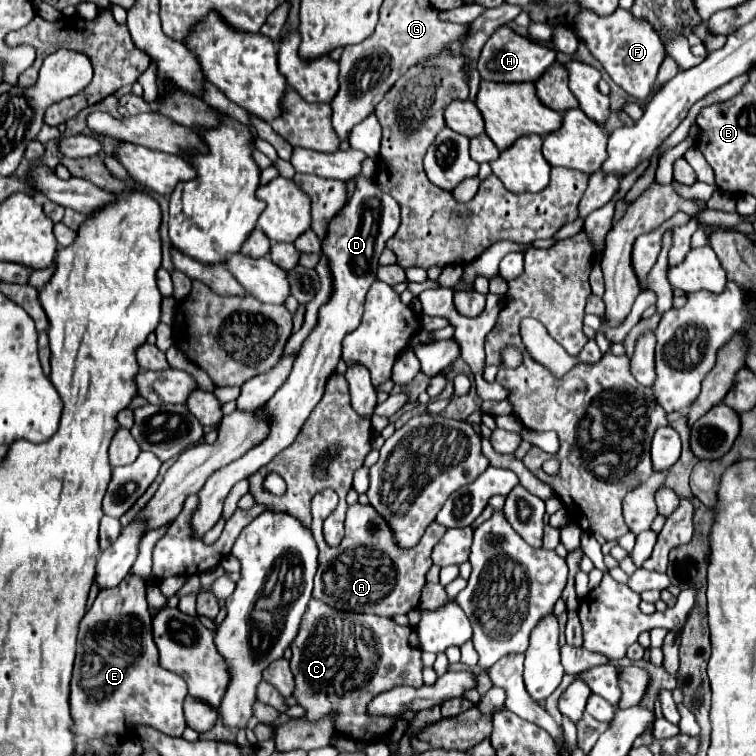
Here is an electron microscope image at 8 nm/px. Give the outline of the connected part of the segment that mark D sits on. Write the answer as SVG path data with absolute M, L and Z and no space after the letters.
M357 176L355 180L355 192L349 198L349 202L333 216L333 222L329 222L329 232L323 240L323 254L329 260L329 272L333 276L333 292L329 300L319 308L317 324L303 342L299 356L293 364L293 372L287 378L287 382L275 392L275 396L263 404L263 412L273 418L273 430L267 440L263 440L259 446L251 448L241 458L233 460L229 466L215 472L205 486L199 490L199 506L191 516L191 530L193 538L203 538L207 530L211 530L217 520L221 518L223 502L229 494L229 490L243 478L249 478L253 472L269 464L273 456L277 456L281 450L285 450L293 440L297 438L301 426L313 412L313 408L319 404L321 394L325 394L325 384L329 376L335 372L339 358L341 358L341 342L345 334L353 332L363 316L363 304L365 294L373 280L377 278L379 268L379 256L385 248L385 242L397 232L401 224L399 216L399 204L385 192L381 192L375 184L375 178Z

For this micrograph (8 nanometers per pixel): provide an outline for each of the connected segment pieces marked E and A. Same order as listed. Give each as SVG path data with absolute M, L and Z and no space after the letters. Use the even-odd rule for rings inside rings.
M129 576L119 586L101 590L79 624L69 692L73 734L89 740L109 734L131 740L137 726L151 726L167 736L181 736L185 730L185 696L185 680L159 664L159 652L151 632L151 614L145 600L145 582ZM99 626L109 626L109 630L99 632Z
M323 490L313 498L313 524L311 532L319 548L319 568L315 574L313 598L345 612L377 614L389 616L407 614L419 606L421 588L425 584L425 574L431 568L431 550L445 534L445 528L433 522L421 542L415 548L401 550L391 538L391 530L385 520L373 510L373 506L355 504L349 506L345 518L345 538L337 548L327 546L323 538L323 522L335 510L337 494L333 490Z

